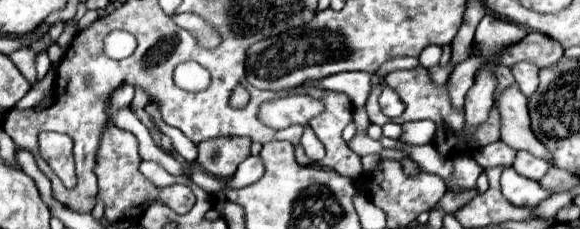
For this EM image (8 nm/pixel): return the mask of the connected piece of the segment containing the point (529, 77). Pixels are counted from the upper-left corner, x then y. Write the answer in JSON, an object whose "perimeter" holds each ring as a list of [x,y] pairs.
{"perimeter":[[[520,62],[520,64],[512,66],[516,84],[520,86],[520,90],[524,94],[534,94],[536,92],[536,88],[538,88],[538,70],[540,68],[530,64],[530,62]]]}

